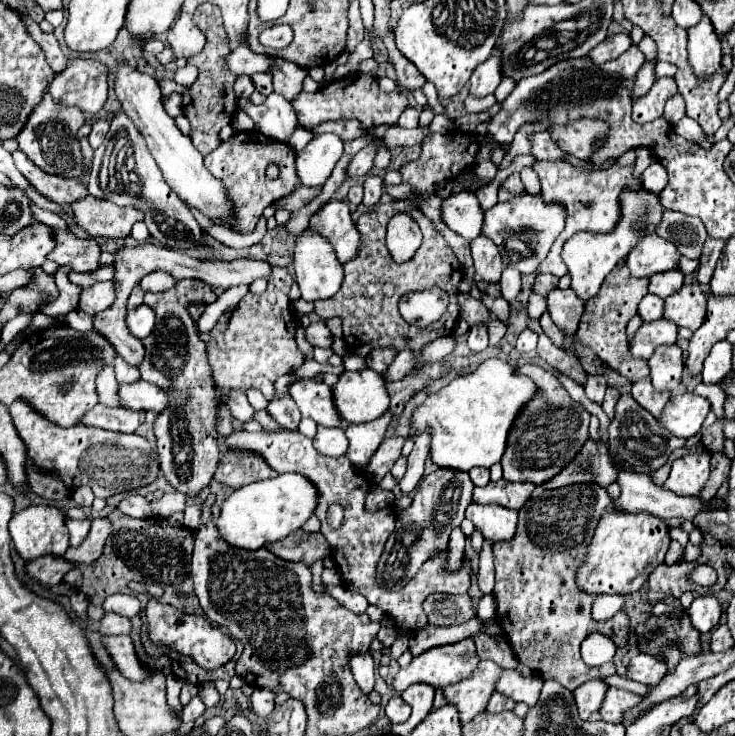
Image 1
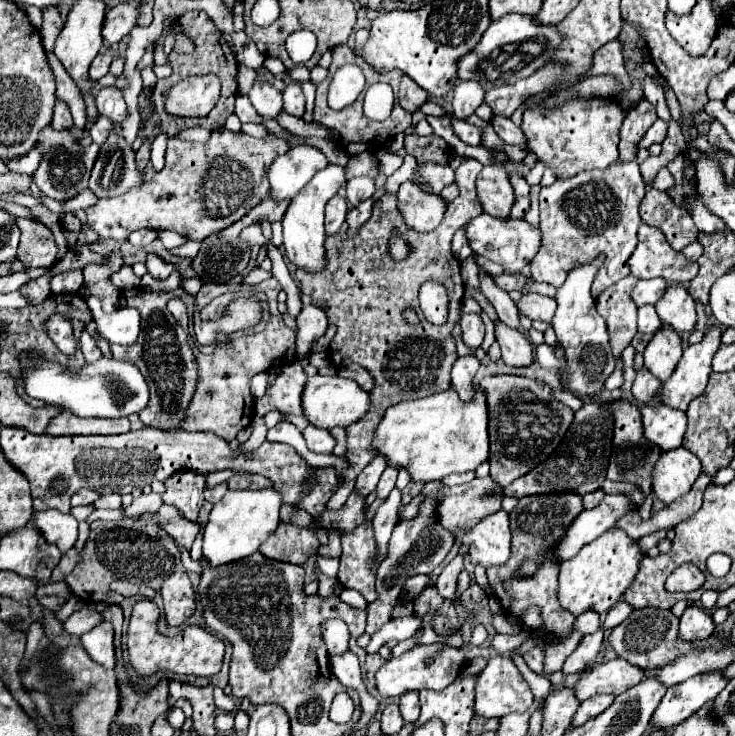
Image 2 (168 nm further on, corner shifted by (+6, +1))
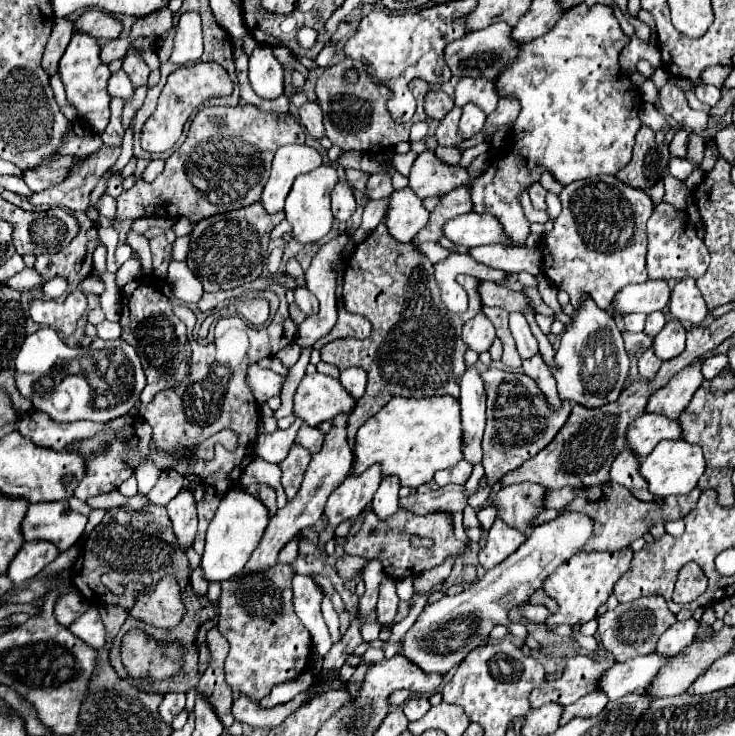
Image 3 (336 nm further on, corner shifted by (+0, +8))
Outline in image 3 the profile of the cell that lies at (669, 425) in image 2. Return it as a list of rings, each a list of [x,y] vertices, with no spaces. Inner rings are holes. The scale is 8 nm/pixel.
[[[645,413],[629,425],[625,431],[625,441],[639,461],[643,461],[659,441],[677,439],[677,435],[681,435],[681,425],[677,425],[677,421],[669,421],[667,417],[655,413]]]

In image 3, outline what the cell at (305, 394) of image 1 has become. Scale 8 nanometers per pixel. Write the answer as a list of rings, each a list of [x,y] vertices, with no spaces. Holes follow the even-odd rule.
[[[257,363],[249,365],[247,369],[247,385],[257,403],[265,403],[269,397],[277,397],[281,393],[283,383],[285,383],[285,377],[273,373],[271,369],[259,367]]]

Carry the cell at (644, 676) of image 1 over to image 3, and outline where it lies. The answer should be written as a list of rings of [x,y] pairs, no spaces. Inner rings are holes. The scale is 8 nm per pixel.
[[[575,655],[567,661],[563,673],[555,681],[547,681],[533,689],[529,695],[531,707],[541,707],[545,703],[559,703],[559,705],[569,705],[577,699],[581,699],[587,691],[595,691],[597,677],[613,665],[613,659],[589,659],[585,655]]]

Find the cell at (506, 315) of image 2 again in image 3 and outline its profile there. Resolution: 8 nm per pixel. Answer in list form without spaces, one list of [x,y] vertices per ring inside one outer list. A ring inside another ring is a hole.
[[[511,313],[509,315],[509,329],[513,333],[513,339],[517,343],[517,351],[523,359],[531,359],[535,353],[539,353],[537,339],[533,337],[525,317],[521,313]]]

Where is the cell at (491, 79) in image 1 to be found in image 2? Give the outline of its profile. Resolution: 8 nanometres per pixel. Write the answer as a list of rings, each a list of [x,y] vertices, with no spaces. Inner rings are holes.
[[[463,80],[453,90],[453,114],[459,120],[473,114],[483,102],[485,102],[485,90],[475,80]]]

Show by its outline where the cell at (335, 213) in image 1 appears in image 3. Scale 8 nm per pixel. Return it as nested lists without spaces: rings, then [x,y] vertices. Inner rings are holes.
[[[339,181],[331,193],[331,211],[335,215],[337,221],[347,221],[353,211],[355,211],[355,197],[353,197],[353,189],[345,183]]]

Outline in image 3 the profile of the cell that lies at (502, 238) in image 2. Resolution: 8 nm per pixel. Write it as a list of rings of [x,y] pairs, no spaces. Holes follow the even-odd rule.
[[[465,213],[449,219],[443,225],[443,237],[453,245],[477,247],[489,243],[505,243],[505,233],[495,217],[477,217],[477,213]]]

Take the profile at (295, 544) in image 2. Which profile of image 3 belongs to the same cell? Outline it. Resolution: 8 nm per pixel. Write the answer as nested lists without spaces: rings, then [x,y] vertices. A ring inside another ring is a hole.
[[[293,539],[289,545],[285,545],[285,549],[281,549],[281,553],[279,553],[279,561],[281,561],[281,563],[291,563],[291,561],[295,561],[295,557],[297,557],[297,547],[299,547],[299,541],[297,541],[297,539]]]

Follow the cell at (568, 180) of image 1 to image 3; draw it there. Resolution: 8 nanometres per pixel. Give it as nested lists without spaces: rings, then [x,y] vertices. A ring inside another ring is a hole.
[[[605,175],[569,183],[567,187],[563,187],[559,199],[563,203],[561,215],[555,219],[553,231],[549,235],[543,235],[541,239],[543,271],[557,285],[557,289],[569,293],[573,307],[579,307],[581,295],[587,293],[599,309],[607,309],[617,289],[623,289],[629,283],[645,283],[649,279],[645,267],[645,223],[653,213],[653,203],[647,193],[641,193],[641,189],[629,189],[627,185],[621,185],[621,181],[617,181],[613,175]]]

